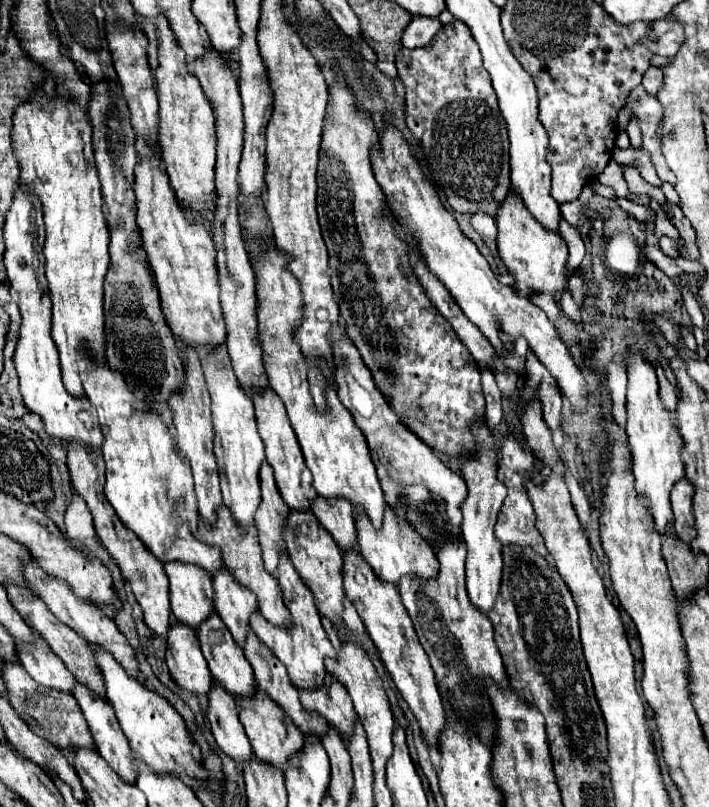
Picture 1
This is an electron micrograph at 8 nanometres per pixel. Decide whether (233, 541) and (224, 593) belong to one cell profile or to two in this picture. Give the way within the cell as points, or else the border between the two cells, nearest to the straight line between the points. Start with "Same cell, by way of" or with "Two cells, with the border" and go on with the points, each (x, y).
Two cells, with the border (224, 566), (231, 573), (234, 573), (235, 577), (237, 577), (237, 579), (243, 585), (245, 585), (245, 587), (248, 587), (257, 596), (258, 610)

